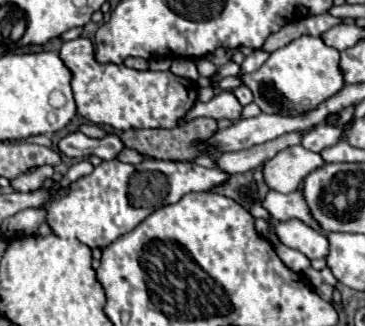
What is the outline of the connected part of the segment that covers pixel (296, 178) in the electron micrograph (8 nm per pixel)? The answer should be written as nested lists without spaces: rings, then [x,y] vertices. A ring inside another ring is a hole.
[[[293,145],[279,151],[271,161],[263,163],[263,179],[269,189],[279,193],[291,193],[299,183],[317,167],[323,165],[319,153]]]

